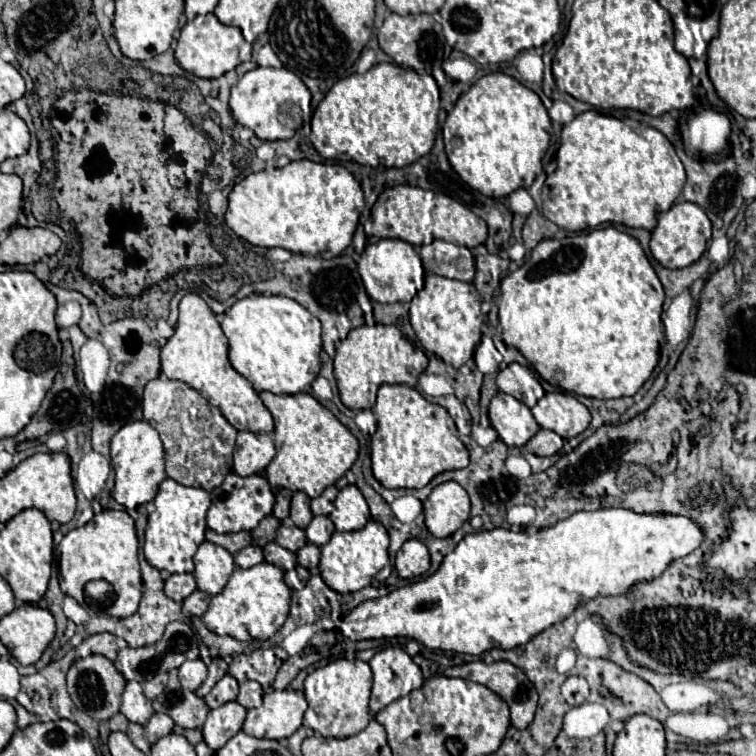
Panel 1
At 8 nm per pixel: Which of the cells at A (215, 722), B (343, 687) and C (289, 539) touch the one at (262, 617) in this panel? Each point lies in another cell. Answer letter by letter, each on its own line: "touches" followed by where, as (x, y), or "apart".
A: apart
B: apart
C: apart

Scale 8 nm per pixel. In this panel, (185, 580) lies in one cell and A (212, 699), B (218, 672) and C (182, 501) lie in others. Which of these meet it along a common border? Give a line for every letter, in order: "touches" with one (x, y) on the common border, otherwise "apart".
A: apart
B: apart
C: touches (181, 573)

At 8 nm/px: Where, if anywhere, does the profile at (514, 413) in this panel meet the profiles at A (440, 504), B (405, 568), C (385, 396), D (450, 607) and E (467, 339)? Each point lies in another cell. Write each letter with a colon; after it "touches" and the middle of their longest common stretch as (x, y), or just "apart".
A: apart
B: apart
C: apart
D: apart
E: apart

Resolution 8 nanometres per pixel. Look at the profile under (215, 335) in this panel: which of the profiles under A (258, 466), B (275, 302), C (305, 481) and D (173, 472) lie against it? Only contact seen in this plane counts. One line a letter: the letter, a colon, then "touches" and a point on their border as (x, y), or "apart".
A: touches (255, 432)
B: touches (228, 357)
C: touches (268, 411)
D: touches (202, 397)

